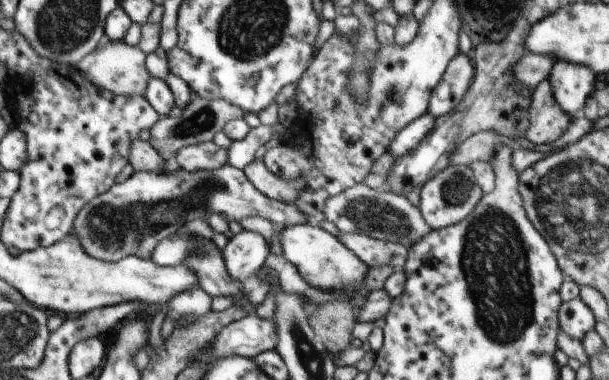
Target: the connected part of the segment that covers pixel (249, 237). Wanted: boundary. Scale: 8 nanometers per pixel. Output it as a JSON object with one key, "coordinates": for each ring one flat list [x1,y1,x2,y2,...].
{"coordinates":[[244,230,222,246,221,255,230,276,244,282,262,267,269,254,270,245,259,232]]}

